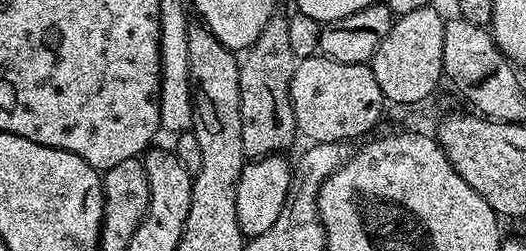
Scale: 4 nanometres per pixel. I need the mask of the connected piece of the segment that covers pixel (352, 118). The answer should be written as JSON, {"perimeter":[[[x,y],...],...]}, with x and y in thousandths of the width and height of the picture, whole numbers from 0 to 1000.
{"perimeter":[[[606,211],[565,247],[549,371],[565,526],[593,570],[690,558],[707,530],[698,522],[713,514],[734,430],[726,355],[719,355],[719,307],[711,307],[700,251],[652,251]]]}

